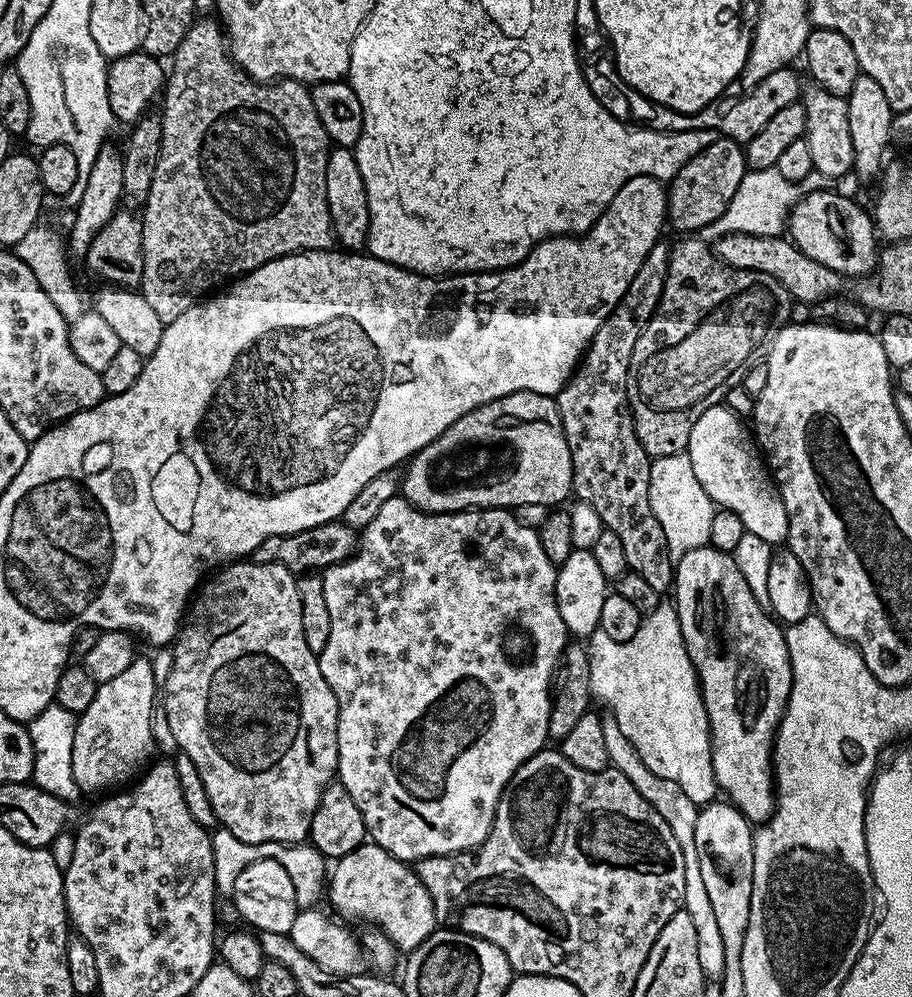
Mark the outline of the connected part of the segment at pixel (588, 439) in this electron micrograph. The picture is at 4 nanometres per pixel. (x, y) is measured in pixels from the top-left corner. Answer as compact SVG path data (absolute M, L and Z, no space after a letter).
M657 242L650 254L642 258L642 266L638 266L638 274L630 278L630 286L626 286L626 294L614 306L614 310L598 326L594 338L584 349L584 355L571 378L564 383L561 392L554 399L558 406L558 414L562 418L562 430L566 434L566 442L570 446L572 459L572 490L576 500L586 502L598 510L598 518L602 518L605 528L614 530L622 546L626 550L626 562L631 571L642 574L650 586L658 593L666 590L674 580L674 561L667 552L666 536L658 518L655 517L650 504L650 476L652 460L648 452L638 442L636 431L632 425L632 414L628 411L628 391L626 378L630 358L634 354L634 342L638 342L638 334L644 329L644 324L656 312L662 290L666 286L668 262L672 257L671 247L664 242Z

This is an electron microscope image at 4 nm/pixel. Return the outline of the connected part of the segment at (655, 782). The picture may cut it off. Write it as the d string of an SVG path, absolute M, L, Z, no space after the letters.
M611 714L605 715L602 719L602 735L606 741L606 754L608 755L609 765L617 768L626 778L630 778L634 790L666 818L666 826L670 826L670 831L674 838L678 838L678 846L682 850L682 858L686 866L686 890L684 891L683 911L690 914L691 920L694 921L694 931L698 933L698 963L702 965L705 977L720 978L723 977L724 967L726 966L726 946L722 946L722 933L714 915L714 910L710 906L710 898L706 891L706 886L702 879L702 870L698 870L698 846L694 846L694 826L698 822L700 808L686 798L686 794L675 782L670 782L670 778L658 778L646 762L634 750L630 738L618 730L618 722Z

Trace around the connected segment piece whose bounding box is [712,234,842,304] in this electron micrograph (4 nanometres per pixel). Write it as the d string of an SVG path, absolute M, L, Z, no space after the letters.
M726 235L713 243L712 249L724 264L736 269L748 269L751 272L768 274L786 287L795 301L807 304L819 303L841 288L842 278L836 271L830 270L820 262L806 257L784 236Z

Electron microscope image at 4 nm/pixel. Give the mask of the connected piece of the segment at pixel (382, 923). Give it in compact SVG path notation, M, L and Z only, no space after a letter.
M365 842L359 844L350 854L339 857L335 861L336 869L331 869L330 875L326 880L326 900L332 903L331 911L337 917L348 920L365 920L368 926L375 926L379 931L384 932L392 939L393 946L396 947L397 953L407 954L413 952L430 934L435 932L438 927L434 902L430 898L430 890L422 886L418 878L415 867L409 866L405 861L391 856L382 846Z

